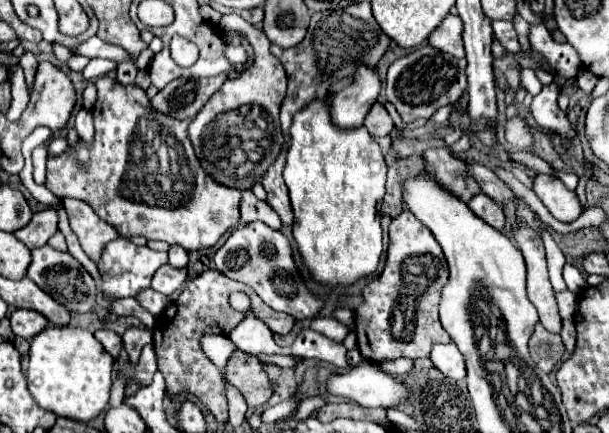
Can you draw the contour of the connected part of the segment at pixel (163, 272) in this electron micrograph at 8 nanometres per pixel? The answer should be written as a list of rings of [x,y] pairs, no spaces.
[[[162,265],[152,279],[152,289],[164,295],[172,295],[178,287],[184,285],[184,281],[188,279],[188,267],[180,267],[180,269],[172,269],[172,265]]]

